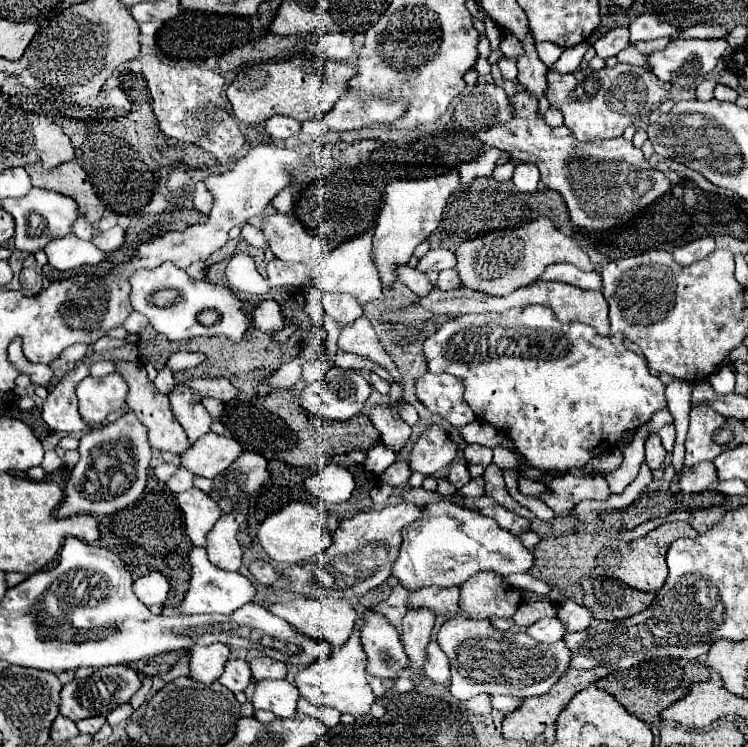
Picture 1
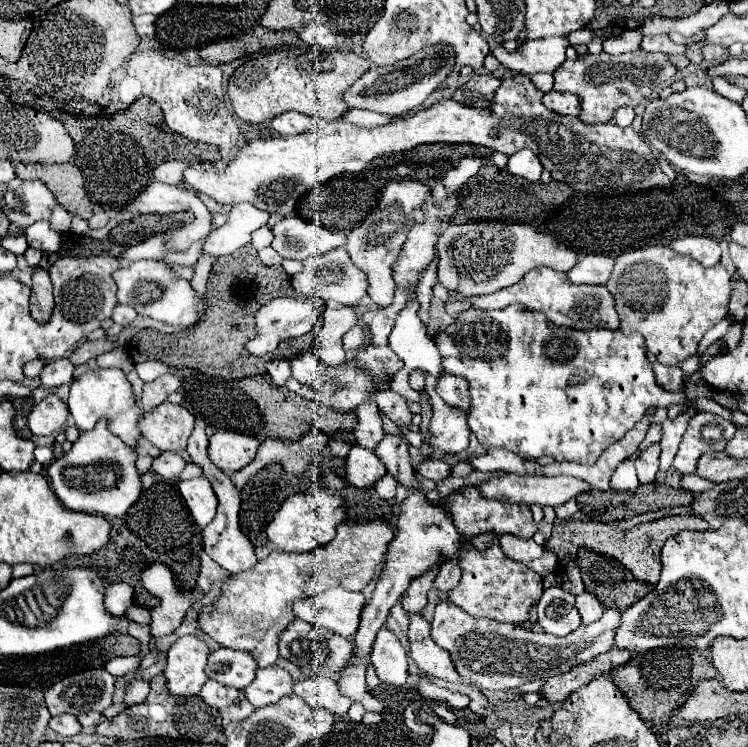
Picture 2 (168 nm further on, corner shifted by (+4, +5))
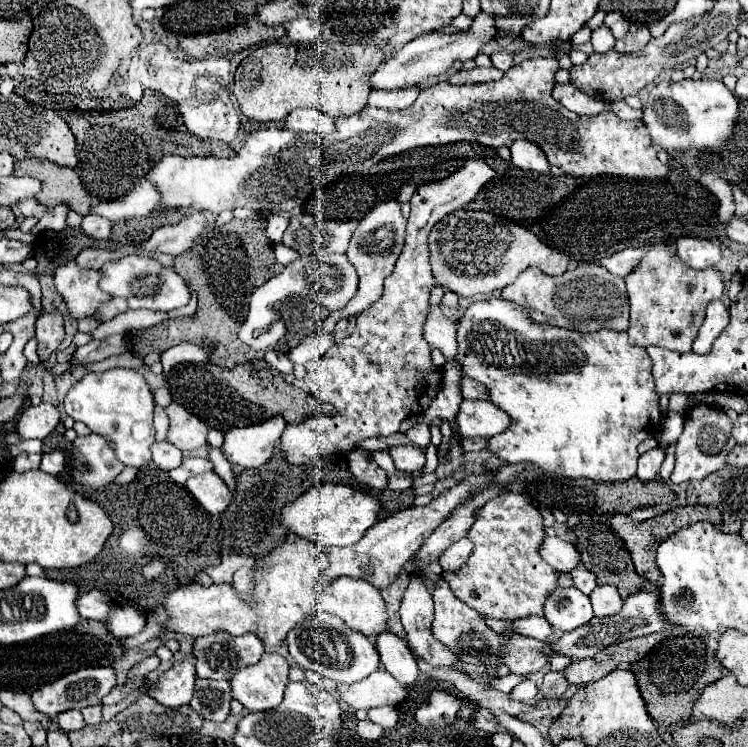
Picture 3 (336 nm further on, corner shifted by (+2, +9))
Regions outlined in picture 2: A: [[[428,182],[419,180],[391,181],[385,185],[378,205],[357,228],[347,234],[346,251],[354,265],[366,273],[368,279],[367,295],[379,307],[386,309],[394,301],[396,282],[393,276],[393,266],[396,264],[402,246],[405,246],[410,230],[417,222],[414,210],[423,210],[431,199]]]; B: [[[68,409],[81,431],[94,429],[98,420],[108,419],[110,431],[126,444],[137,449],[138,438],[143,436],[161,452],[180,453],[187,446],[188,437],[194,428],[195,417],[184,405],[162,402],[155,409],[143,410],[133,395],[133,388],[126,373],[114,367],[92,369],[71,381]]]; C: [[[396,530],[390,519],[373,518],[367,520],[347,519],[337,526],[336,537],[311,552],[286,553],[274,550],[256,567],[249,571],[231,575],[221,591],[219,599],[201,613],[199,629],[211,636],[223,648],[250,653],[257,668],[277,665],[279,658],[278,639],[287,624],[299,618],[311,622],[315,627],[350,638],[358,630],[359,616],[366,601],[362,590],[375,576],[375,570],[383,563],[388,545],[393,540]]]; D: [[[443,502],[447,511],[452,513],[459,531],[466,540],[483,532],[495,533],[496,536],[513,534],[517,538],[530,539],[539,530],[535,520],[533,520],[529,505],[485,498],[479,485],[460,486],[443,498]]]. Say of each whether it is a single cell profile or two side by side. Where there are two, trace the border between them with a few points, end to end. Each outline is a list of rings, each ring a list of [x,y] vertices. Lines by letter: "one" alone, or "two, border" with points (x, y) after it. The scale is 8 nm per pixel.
A: one
B: two, border (144, 410), (136, 423), (141, 435)
C: two, border (360, 591), (337, 585), (317, 595), (298, 598), (290, 606), (295, 617)
D: one

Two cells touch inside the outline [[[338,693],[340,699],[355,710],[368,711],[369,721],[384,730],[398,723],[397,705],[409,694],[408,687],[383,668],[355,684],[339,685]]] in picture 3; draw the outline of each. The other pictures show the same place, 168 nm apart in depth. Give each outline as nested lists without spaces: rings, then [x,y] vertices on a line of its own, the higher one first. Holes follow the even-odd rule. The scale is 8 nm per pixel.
[[[383,668],[355,684],[339,685],[338,693],[340,699],[355,710],[366,711],[384,706],[397,707],[409,694],[408,687]]]
[[[384,706],[371,708],[368,712],[369,721],[375,722],[375,724],[378,724],[384,730],[395,727],[395,724],[399,720],[397,707]]]

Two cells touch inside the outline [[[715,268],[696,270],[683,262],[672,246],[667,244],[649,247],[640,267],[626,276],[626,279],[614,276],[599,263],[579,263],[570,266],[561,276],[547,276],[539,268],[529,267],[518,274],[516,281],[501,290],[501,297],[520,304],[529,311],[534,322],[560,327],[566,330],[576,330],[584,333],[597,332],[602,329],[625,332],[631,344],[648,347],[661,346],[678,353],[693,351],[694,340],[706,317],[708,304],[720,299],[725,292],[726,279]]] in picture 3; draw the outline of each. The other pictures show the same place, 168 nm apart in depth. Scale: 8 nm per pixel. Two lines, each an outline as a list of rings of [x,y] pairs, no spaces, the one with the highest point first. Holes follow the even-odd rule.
[[[667,244],[649,247],[643,263],[625,279],[630,303],[627,328],[630,343],[640,347],[661,346],[678,353],[693,351],[708,304],[720,299],[725,292],[726,279],[720,273],[713,267],[705,270],[690,268]]]
[[[599,263],[574,264],[561,276],[547,276],[539,268],[529,267],[501,291],[502,298],[520,304],[539,324],[584,333],[602,329],[625,332],[629,327],[630,303],[625,279],[614,276]]]

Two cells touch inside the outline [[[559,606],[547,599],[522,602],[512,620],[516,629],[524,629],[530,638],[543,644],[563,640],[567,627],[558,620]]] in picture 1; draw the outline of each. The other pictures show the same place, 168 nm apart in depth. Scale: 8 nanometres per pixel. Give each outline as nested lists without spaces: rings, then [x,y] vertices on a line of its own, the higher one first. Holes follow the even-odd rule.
[[[547,599],[531,602],[522,602],[512,620],[516,629],[525,629],[544,618],[557,616],[559,606],[550,603]]]
[[[558,616],[544,618],[524,629],[530,638],[543,644],[551,644],[563,640],[567,627]]]

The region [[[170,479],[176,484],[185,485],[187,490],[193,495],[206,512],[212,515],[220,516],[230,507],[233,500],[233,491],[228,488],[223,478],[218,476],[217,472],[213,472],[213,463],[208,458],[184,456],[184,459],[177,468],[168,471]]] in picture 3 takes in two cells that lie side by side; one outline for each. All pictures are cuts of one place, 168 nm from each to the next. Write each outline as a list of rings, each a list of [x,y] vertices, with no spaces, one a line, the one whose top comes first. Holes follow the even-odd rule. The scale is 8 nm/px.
[[[184,456],[184,459],[177,468],[168,471],[170,479],[176,484],[185,485],[185,483],[197,474],[203,474],[206,471],[213,471],[213,463],[208,458]]]
[[[206,471],[192,476],[185,483],[185,487],[204,510],[212,515],[220,516],[230,507],[233,500],[233,491],[217,472]]]

